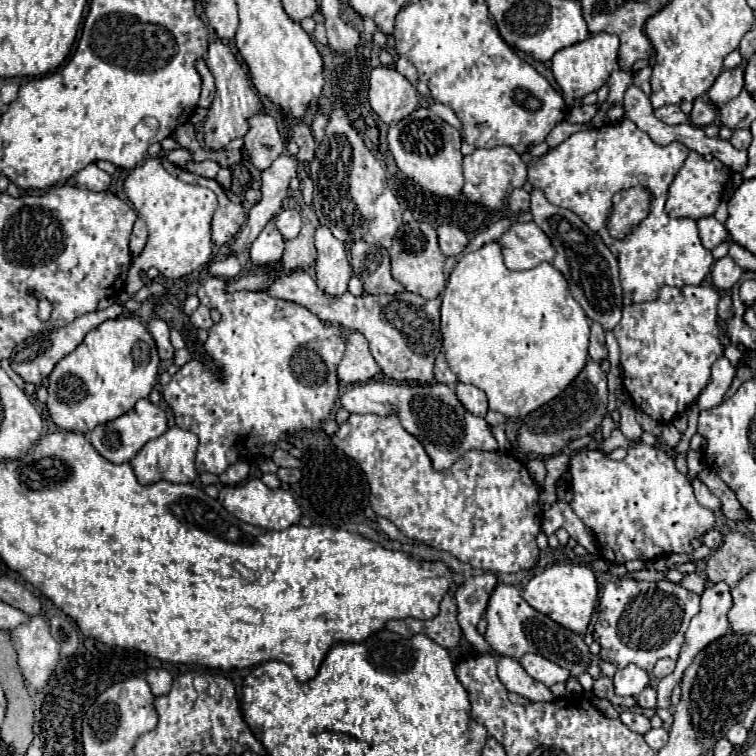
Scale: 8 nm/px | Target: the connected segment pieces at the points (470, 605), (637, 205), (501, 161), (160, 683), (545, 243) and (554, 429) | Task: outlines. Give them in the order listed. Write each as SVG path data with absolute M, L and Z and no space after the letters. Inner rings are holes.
M489 572L471 576L467 578L457 590L455 590L455 600L457 600L457 620L459 626L463 628L465 638L473 644L473 648L481 654L493 654L489 644L485 644L485 638L475 630L477 622L485 614L487 600L497 584L497 578Z
M637 186L613 196L613 212L609 220L609 232L613 238L623 238L635 228L649 212L649 190Z
M495 146L489 150L475 150L471 156L465 156L463 176L465 176L463 194L471 202L499 210L503 206L503 198L511 190L521 188L527 182L527 166L511 146Z
M157 668L157 670L151 670L151 672L147 674L147 682L149 682L151 692L153 692L155 696L163 696L163 694L167 694L167 692L171 690L173 678L171 678L171 674L169 674L167 670Z
M513 222L497 242L511 270L527 270L541 262L553 262L555 258L551 240L535 222Z
M589 360L585 364L585 368L581 370L581 374L565 388L565 392L559 394L559 398L553 398L551 402L547 402L543 408L535 410L531 416L527 416L519 428L519 448L515 450L515 454L527 454L527 452L535 452L535 454L543 454L543 456L555 456L559 454L571 440L589 436L593 430L599 428L603 414L607 410L607 376L601 370L601 366L593 360Z

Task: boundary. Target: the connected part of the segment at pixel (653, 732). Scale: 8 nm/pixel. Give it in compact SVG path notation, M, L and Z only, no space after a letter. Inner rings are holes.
M651 728L651 730L645 734L645 742L647 742L655 752L665 746L667 738L669 738L669 734L667 734L663 728Z

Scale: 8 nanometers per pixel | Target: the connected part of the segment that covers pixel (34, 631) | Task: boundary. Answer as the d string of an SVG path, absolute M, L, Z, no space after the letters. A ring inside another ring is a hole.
M33 616L29 624L21 624L11 632L19 668L31 692L39 692L49 682L59 662L59 644L49 632L43 616Z

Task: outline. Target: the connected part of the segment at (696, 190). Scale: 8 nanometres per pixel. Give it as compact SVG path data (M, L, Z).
M689 152L685 164L679 168L679 172L675 174L675 178L669 186L665 212L671 218L693 218L693 220L713 216L717 204L721 202L721 194L725 190L729 176L731 176L731 170L725 168L725 164L721 164L717 158L705 160L697 152Z

